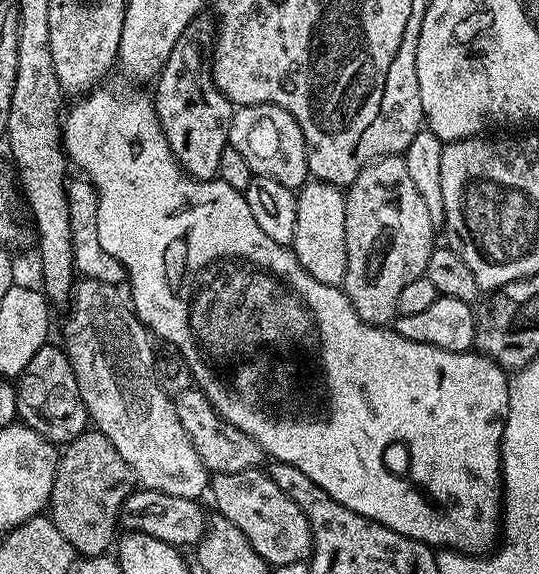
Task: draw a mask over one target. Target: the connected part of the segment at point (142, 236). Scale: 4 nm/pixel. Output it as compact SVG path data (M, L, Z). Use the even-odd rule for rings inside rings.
M102 84L88 95L74 100L77 102L70 107L69 114L66 117L64 114L61 139L66 158L85 169L84 176L97 189L99 241L104 250L125 269L127 293L137 318L154 338L162 337L160 340L164 344L180 351L187 367L193 372L196 388L202 389L207 395L215 411L239 427L239 431L251 435L251 439L259 442L268 456L270 453L273 461L299 467L299 471L323 487L331 499L367 519L386 525L391 531L407 535L430 547L456 549L459 553L470 555L488 554L498 540L501 519L501 440L505 417L509 414L510 378L506 370L483 353L443 351L427 343L403 339L396 328L369 325L357 314L344 288L311 279L292 248L275 243L275 239L270 239L261 230L259 223L255 223L255 215L251 215L251 207L247 207L242 190L219 179L199 181L182 169L163 135L157 109L148 92L144 93L141 89L130 91L125 85L109 84Z

